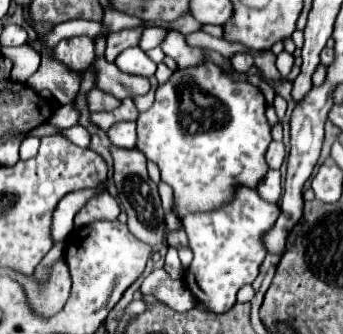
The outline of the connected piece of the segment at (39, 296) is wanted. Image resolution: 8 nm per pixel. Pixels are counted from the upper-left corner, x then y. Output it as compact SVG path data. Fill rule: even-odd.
M57 261L53 265L53 275L49 277L49 283L45 283L45 287L37 287L37 281L25 275L21 275L17 283L23 287L27 303L33 309L33 313L41 317L59 313L61 307L67 303L71 291L71 277L65 261Z

